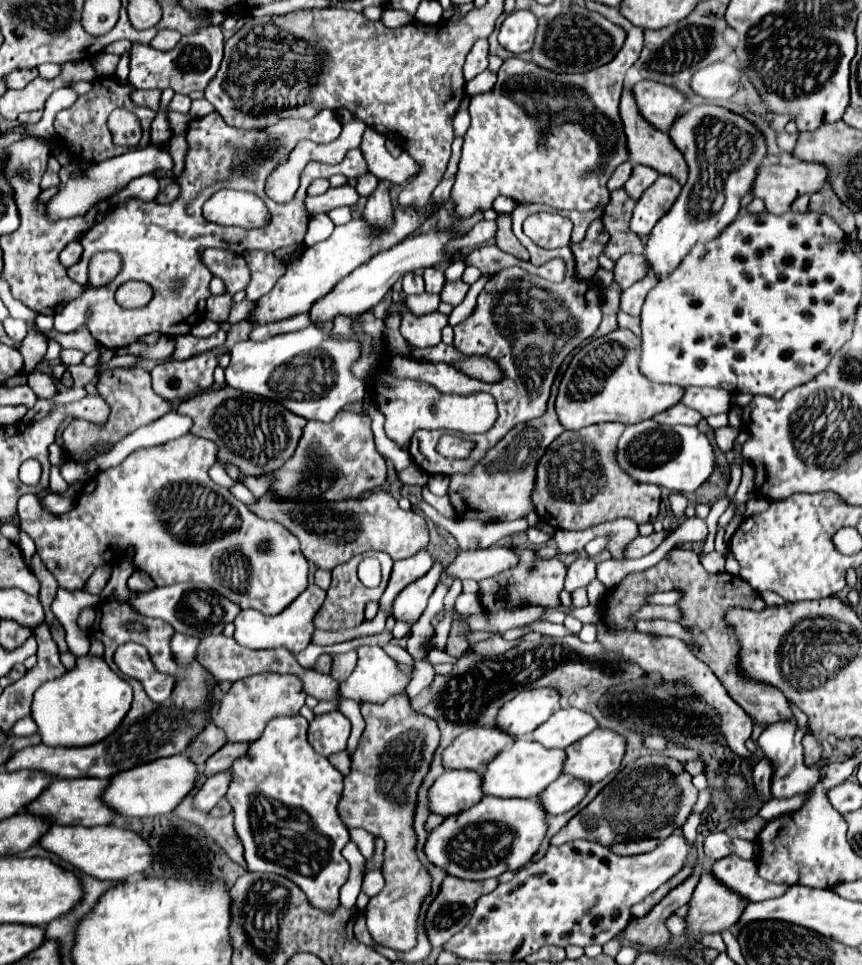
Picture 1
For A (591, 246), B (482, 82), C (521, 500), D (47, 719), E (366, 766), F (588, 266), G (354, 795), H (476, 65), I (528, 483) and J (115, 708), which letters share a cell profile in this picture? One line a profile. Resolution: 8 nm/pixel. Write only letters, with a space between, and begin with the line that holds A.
A F
B
C I
D J
E G
H

